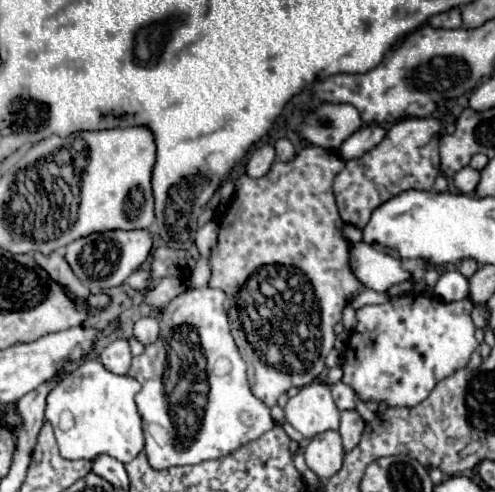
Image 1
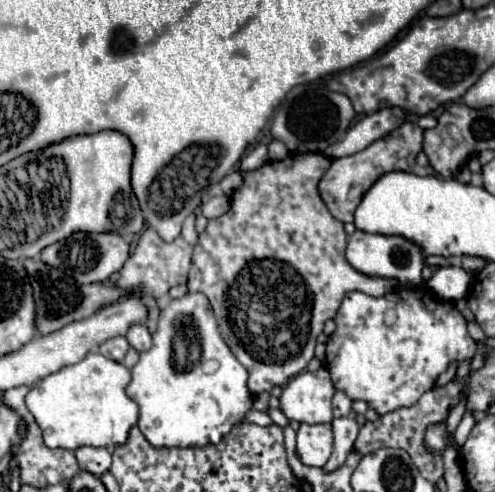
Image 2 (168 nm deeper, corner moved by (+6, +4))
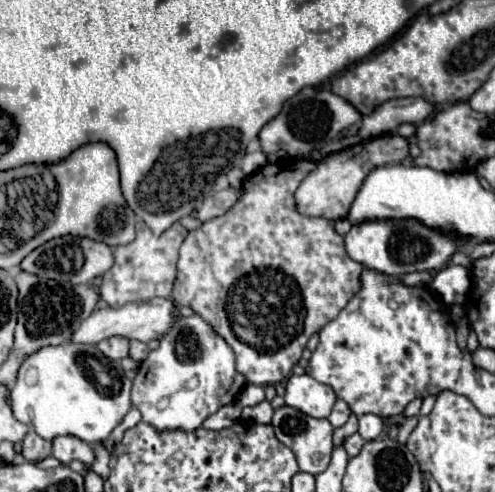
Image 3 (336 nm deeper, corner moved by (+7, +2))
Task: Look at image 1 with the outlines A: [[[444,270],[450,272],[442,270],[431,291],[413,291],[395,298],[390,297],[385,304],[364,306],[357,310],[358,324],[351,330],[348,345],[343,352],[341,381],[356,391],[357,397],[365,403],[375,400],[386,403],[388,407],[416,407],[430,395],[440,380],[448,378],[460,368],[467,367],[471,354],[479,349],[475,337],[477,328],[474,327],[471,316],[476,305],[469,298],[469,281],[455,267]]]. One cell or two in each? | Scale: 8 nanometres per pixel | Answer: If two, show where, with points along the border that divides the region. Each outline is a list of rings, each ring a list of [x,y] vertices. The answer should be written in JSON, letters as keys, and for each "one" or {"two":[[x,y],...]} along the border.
{"A":{"two":[[431,290],[436,296],[445,301],[454,301],[468,297]]}}

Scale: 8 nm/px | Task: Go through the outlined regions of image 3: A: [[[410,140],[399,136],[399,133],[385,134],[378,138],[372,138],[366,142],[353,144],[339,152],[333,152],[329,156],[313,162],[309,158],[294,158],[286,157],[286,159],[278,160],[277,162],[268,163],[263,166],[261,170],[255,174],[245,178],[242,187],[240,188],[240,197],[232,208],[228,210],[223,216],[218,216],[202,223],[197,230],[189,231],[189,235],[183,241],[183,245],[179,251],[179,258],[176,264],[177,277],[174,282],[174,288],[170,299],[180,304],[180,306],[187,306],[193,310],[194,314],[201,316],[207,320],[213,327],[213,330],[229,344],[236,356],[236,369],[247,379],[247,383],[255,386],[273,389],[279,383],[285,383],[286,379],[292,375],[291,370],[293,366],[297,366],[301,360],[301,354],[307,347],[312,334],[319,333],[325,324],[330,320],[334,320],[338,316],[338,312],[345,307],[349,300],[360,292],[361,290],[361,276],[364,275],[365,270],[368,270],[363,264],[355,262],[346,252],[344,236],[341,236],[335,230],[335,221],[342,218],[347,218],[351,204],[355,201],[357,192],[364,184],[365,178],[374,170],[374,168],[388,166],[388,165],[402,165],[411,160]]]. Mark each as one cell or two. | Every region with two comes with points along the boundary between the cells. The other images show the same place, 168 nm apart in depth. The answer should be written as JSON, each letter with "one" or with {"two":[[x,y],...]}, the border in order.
{"A":{"two":[[316,162],[316,166],[296,188],[295,204],[302,213],[322,216],[334,221]]}}

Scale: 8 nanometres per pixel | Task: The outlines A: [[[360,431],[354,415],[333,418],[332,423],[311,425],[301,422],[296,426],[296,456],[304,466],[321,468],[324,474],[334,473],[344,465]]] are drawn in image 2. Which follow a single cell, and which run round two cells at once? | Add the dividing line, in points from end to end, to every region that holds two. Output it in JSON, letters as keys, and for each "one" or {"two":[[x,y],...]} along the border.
{"A":{"two":[[331,423],[332,450],[321,468]]}}

